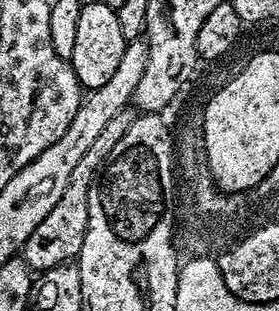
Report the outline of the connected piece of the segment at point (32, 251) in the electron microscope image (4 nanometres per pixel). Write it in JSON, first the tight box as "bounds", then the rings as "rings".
{"bounds":[21,106,137,274],"rings":[[[128,106],[121,109],[113,118],[109,118],[108,124],[101,129],[101,134],[97,134],[89,150],[77,162],[77,167],[73,169],[72,176],[69,177],[69,186],[65,186],[65,194],[61,194],[61,199],[53,210],[49,210],[49,215],[33,234],[23,243],[21,258],[26,262],[28,268],[36,273],[42,274],[49,268],[55,268],[58,264],[65,264],[74,261],[81,250],[81,242],[85,242],[85,230],[89,226],[89,194],[97,177],[107,162],[107,156],[113,154],[113,146],[125,138],[125,130],[133,126],[137,115],[134,107]]]}

